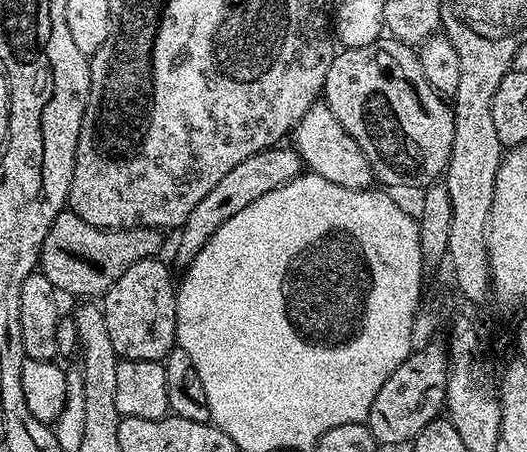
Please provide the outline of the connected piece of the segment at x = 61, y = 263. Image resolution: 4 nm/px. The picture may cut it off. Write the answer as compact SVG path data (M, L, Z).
M67 208L56 216L53 228L49 228L49 236L45 236L39 250L38 269L53 283L56 291L76 294L79 300L95 300L106 294L113 283L121 280L121 276L125 276L137 260L156 257L163 246L162 236L154 226L102 230L85 224L81 216Z

